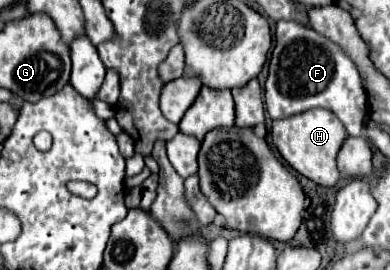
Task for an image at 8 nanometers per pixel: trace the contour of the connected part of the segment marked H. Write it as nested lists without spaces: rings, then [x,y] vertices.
[[[310,109],[300,115],[278,119],[272,123],[272,141],[280,155],[294,167],[300,175],[312,179],[318,185],[334,187],[340,179],[336,169],[336,155],[346,139],[346,129],[342,129],[338,117],[328,109]]]

